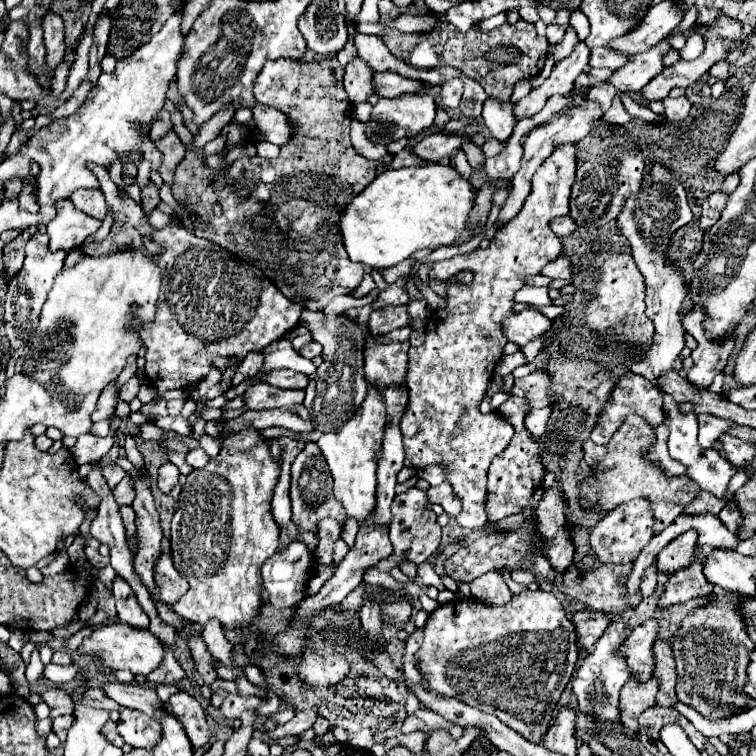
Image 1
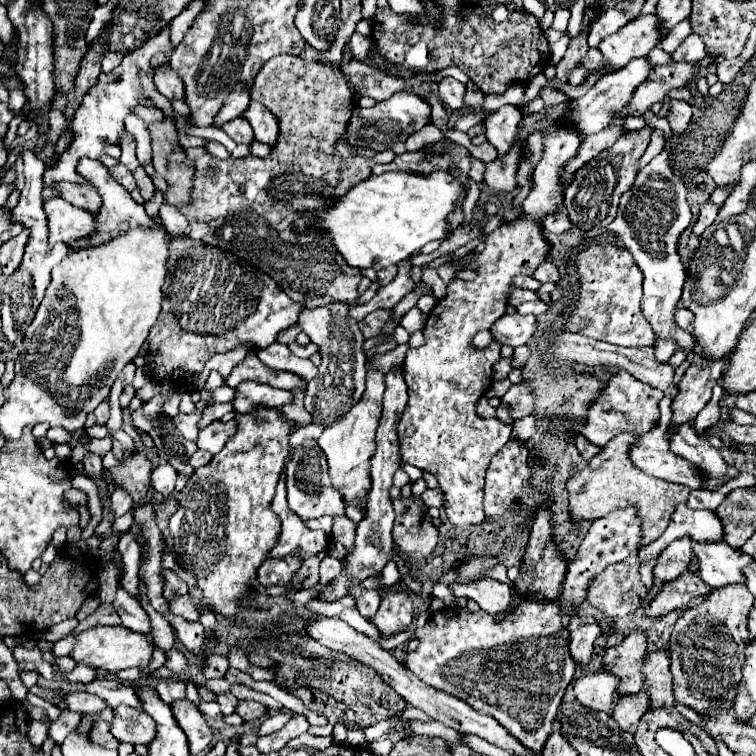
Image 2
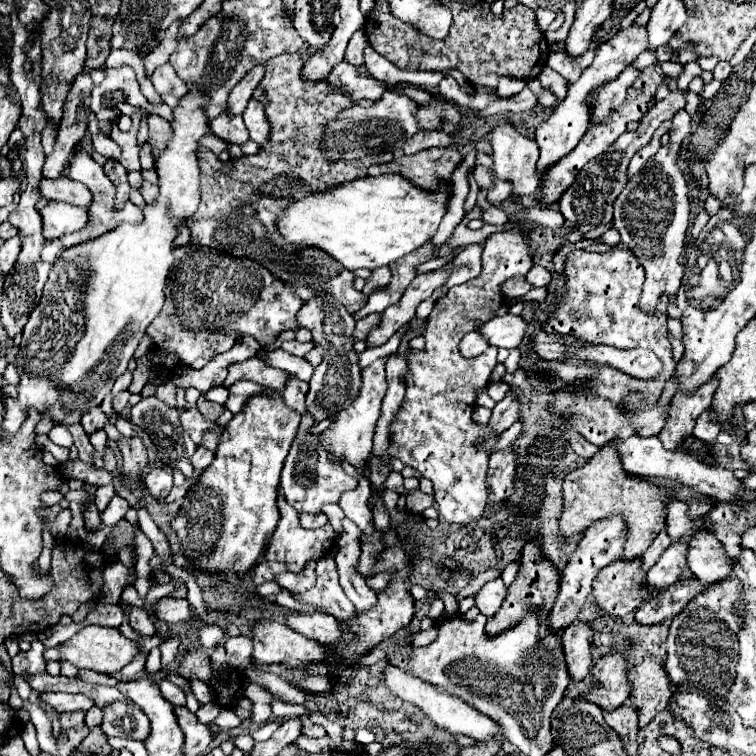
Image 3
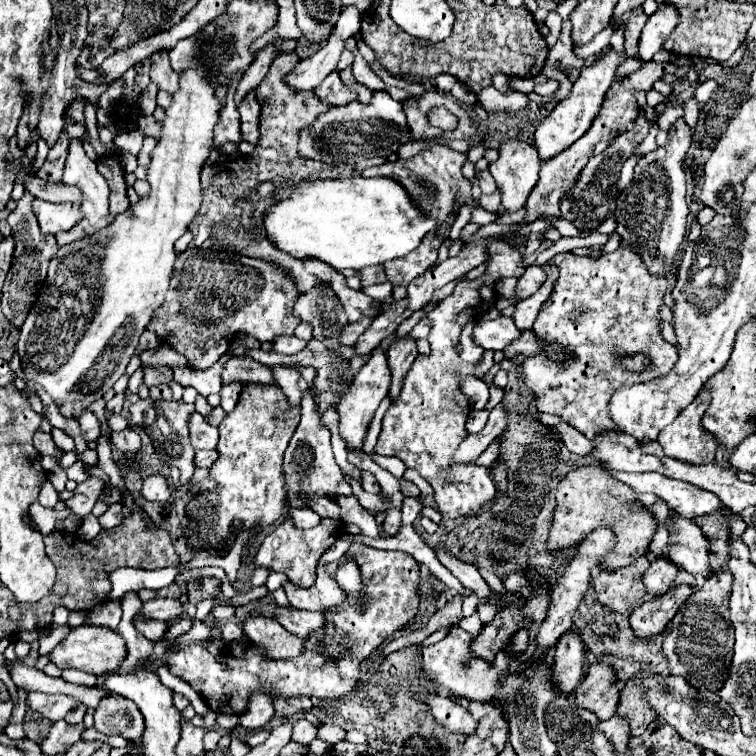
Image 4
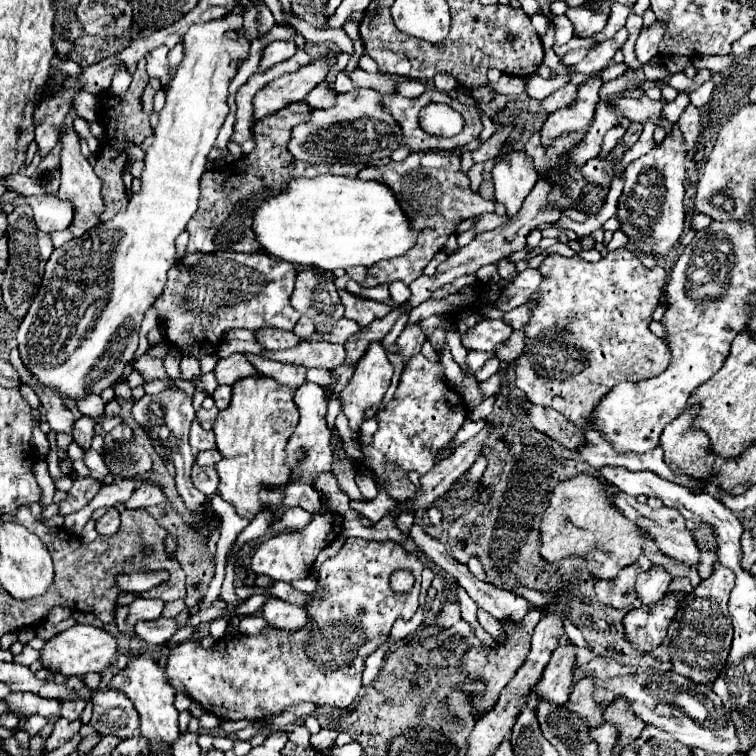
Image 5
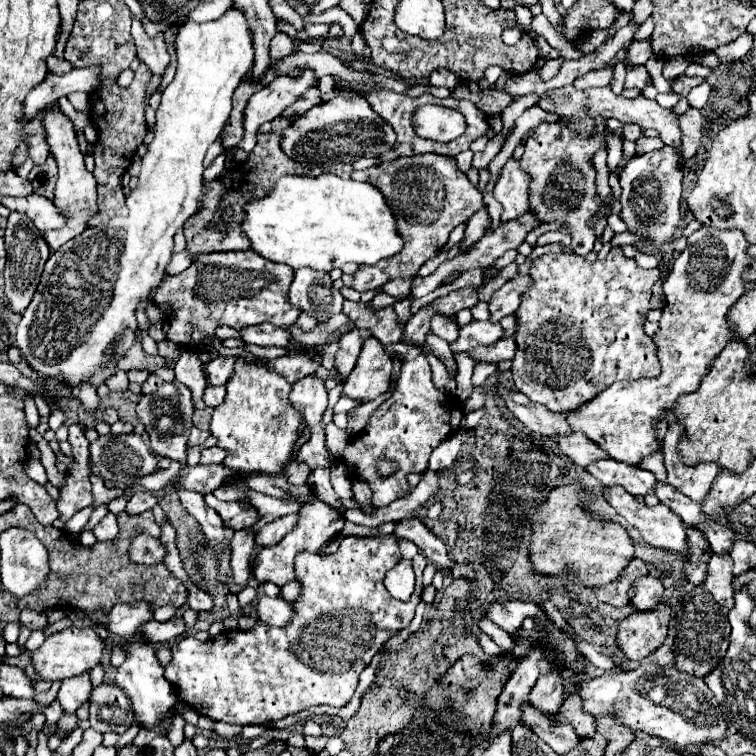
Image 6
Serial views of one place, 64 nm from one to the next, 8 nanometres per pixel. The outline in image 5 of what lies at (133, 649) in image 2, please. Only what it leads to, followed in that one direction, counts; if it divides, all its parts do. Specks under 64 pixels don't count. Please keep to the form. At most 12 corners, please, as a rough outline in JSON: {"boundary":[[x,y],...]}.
{"boundary":[[76,624],[52,636],[50,674],[102,672],[118,656],[106,630]]}

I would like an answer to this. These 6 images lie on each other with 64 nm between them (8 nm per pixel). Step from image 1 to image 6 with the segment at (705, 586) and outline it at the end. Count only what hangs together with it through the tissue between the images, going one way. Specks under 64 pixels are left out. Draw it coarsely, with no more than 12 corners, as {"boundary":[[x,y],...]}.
{"boundary":[[668,606],[634,612],[620,622],[616,642],[628,660],[664,644]]}

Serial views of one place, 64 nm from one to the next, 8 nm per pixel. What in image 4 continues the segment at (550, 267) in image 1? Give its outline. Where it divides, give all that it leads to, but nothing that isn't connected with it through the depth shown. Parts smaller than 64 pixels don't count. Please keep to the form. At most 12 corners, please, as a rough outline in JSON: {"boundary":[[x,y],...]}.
{"boundary":[[528,266],[518,278],[514,298],[530,298],[546,280],[540,266]]}

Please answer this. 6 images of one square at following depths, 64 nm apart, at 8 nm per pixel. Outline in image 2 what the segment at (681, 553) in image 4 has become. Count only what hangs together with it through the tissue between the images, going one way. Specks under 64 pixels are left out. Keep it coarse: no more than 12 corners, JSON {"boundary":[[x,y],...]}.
{"boundary":[[722,540],[694,542],[698,576],[710,588],[744,582],[748,554]]}

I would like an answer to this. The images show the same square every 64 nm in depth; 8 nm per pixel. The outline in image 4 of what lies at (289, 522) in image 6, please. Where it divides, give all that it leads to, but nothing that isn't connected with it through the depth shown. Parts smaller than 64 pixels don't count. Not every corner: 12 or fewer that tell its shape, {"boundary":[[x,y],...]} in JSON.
{"boundary":[[290,508],[296,528],[314,528],[320,516],[310,508]]}

